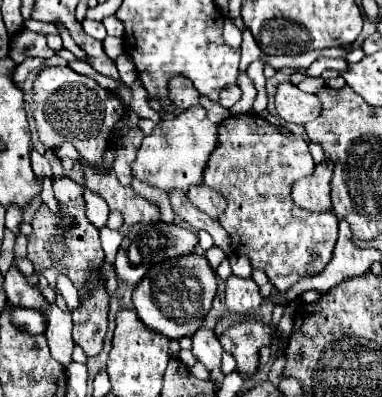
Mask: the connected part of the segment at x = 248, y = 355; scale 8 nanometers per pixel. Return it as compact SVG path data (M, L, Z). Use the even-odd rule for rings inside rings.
M248 320L244 324L230 326L222 336L220 342L230 346L230 352L236 358L236 370L242 374L252 374L258 368L258 350L270 344L272 330L256 320Z

